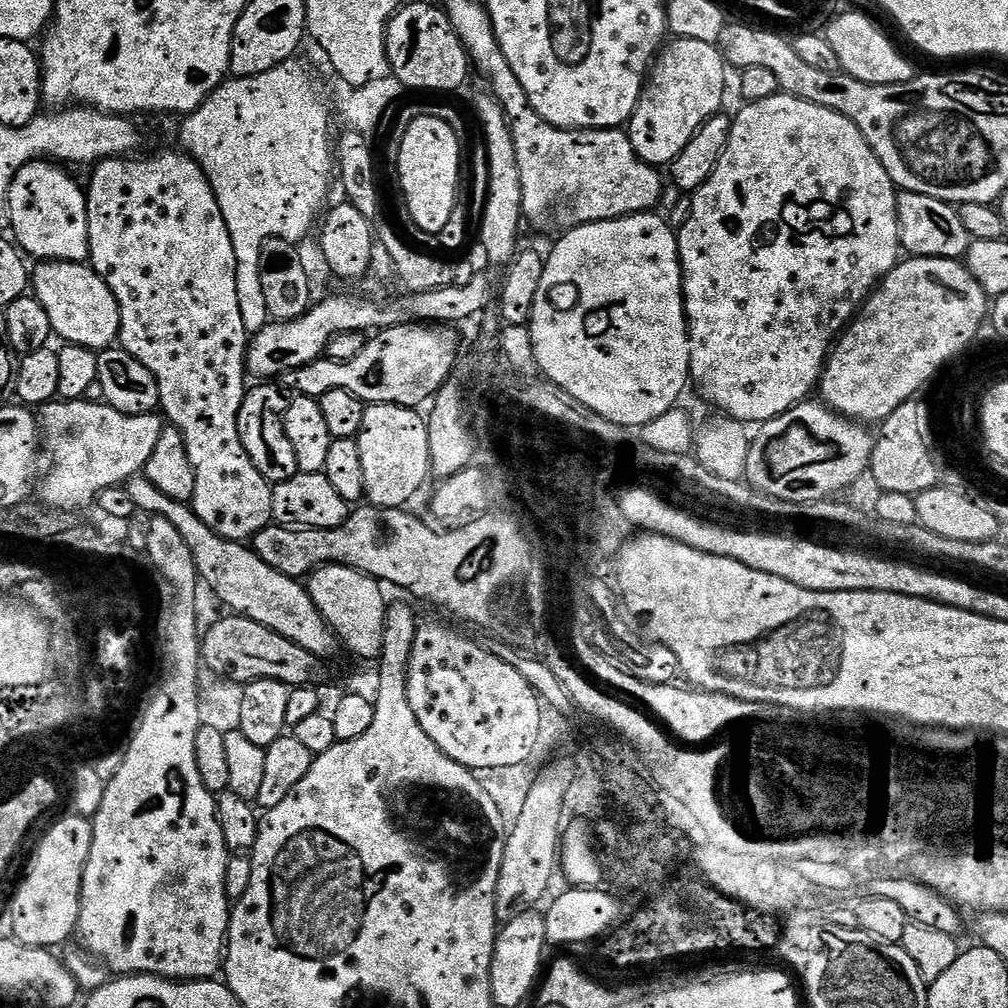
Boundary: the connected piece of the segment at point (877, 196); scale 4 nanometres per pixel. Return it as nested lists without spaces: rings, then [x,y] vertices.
[[[781,94],[774,98],[762,98],[762,102],[754,102],[753,104],[745,103],[744,109],[740,113],[735,113],[732,121],[732,129],[730,130],[730,142],[726,142],[726,150],[722,154],[722,158],[718,158],[718,166],[714,170],[714,174],[710,174],[710,178],[700,189],[691,193],[692,209],[688,212],[688,221],[681,228],[678,228],[678,239],[680,241],[680,269],[684,275],[684,313],[688,316],[688,337],[690,338],[690,362],[692,363],[691,383],[696,384],[696,388],[713,404],[716,408],[721,408],[725,417],[734,420],[743,420],[749,426],[759,426],[766,420],[773,420],[774,417],[788,412],[796,404],[803,404],[809,399],[811,392],[817,391],[820,383],[820,375],[824,372],[824,365],[828,363],[829,355],[844,329],[852,323],[854,317],[859,313],[862,305],[867,301],[870,293],[883,281],[884,277],[892,273],[893,268],[900,263],[902,259],[902,249],[900,246],[900,231],[898,230],[898,210],[896,209],[897,187],[893,184],[890,174],[886,174],[886,170],[882,166],[882,162],[878,162],[878,158],[874,154],[874,150],[870,150],[870,146],[866,142],[866,138],[862,138],[862,134],[858,130],[858,126],[854,126],[854,122],[850,118],[846,118],[842,114],[838,114],[834,110],[826,110],[826,106],[814,106],[814,102],[806,102],[797,96],[789,96]]]

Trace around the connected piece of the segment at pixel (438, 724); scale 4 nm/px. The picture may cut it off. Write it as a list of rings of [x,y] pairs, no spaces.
[[[440,624],[417,627],[408,663],[410,710],[450,759],[469,770],[526,763],[538,739],[540,696],[502,658]]]

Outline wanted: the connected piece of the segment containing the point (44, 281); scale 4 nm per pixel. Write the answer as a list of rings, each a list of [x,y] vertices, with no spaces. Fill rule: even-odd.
[[[50,260],[37,263],[30,272],[30,288],[46,310],[50,326],[64,344],[93,350],[113,347],[120,338],[120,307],[106,282],[87,263]]]

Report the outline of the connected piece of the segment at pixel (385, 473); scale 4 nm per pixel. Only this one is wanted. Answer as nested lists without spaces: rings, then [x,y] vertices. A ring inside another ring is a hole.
[[[369,404],[366,407],[366,418],[362,418],[362,430],[360,435],[356,437],[356,445],[358,450],[362,450],[362,478],[364,479],[364,495],[369,505],[378,508],[404,508],[407,500],[423,486],[427,480],[430,480],[430,442],[428,441],[428,425],[423,415],[419,416],[419,411],[404,408],[401,404]]]

